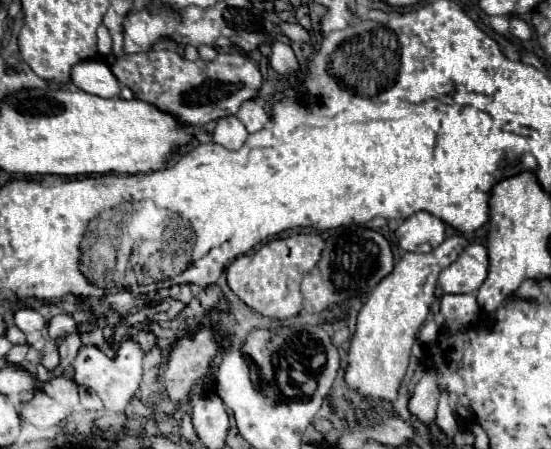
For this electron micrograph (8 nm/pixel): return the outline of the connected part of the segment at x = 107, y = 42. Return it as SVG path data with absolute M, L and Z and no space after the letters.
M103 24L97 28L97 38L99 38L99 52L109 54L111 52L111 34Z

